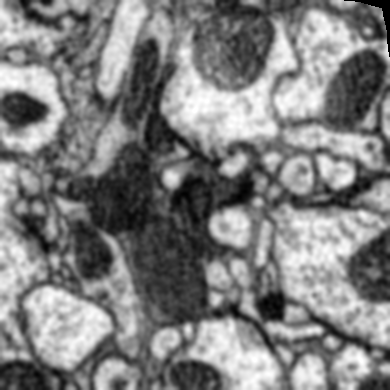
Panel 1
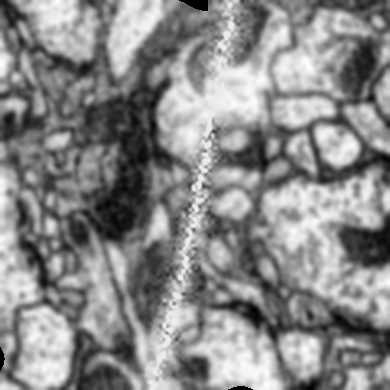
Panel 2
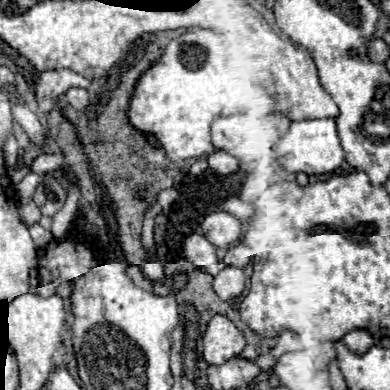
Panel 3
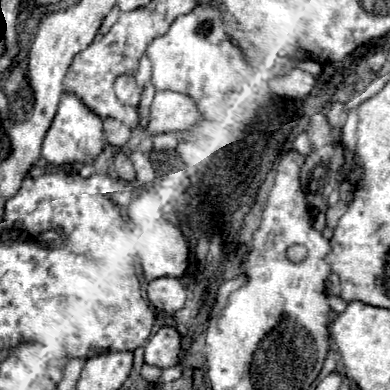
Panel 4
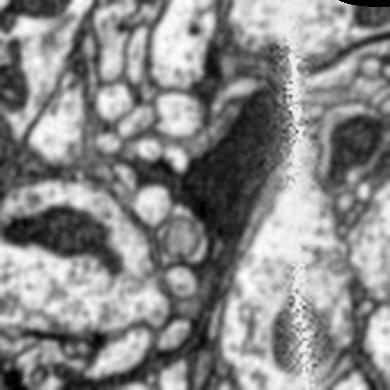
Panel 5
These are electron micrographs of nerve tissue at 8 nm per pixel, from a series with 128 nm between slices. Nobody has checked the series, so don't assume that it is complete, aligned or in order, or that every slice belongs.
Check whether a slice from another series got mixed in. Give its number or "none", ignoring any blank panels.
none

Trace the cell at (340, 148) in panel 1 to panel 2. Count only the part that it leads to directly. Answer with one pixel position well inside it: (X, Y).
(292, 113)

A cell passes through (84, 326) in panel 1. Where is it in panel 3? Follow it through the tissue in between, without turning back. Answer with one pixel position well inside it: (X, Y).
(31, 325)

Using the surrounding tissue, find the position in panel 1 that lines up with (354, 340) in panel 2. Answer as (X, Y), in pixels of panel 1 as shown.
(351, 360)

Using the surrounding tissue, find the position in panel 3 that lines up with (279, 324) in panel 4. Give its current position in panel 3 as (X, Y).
(111, 318)

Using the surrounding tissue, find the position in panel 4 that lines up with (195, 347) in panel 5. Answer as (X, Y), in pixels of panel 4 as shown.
(180, 364)

